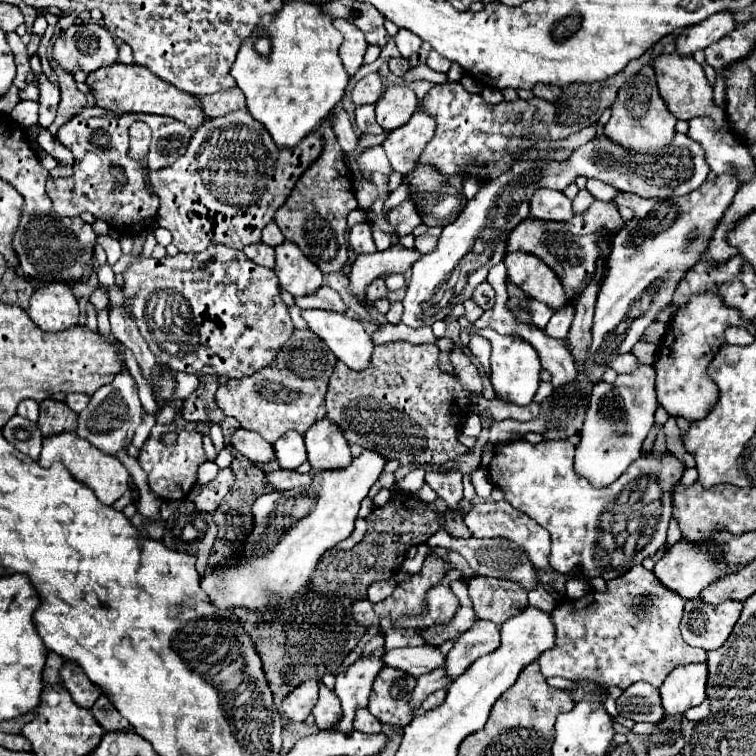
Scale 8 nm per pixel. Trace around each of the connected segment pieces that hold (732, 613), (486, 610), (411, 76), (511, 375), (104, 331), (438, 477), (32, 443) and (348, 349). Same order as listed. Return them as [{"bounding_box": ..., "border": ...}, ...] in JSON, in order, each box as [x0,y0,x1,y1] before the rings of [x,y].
[{"bounding_box":[680,598,742,650],"border":[[[700,598],[686,600],[680,622],[684,642],[704,650],[720,648],[730,636],[742,606],[738,600],[726,600],[722,604],[706,604]]]},{"bounding_box":[468,576,528,626],"border":[[[474,576],[468,580],[468,592],[474,602],[474,612],[480,620],[490,620],[502,626],[508,618],[520,614],[528,606],[526,590],[514,582]]]},{"bounding_box":[404,64,448,84],"border":[[[422,64],[422,66],[410,68],[410,70],[404,74],[404,80],[408,80],[408,82],[412,82],[412,80],[428,80],[428,82],[444,84],[444,82],[448,82],[448,74],[434,72],[434,70],[432,70],[432,68],[428,68],[426,64]]]},{"bounding_box":[480,330,542,406],"border":[[[480,330],[480,334],[484,338],[488,338],[492,344],[492,358],[490,358],[492,376],[490,376],[490,380],[492,380],[496,398],[510,402],[510,404],[518,404],[518,406],[530,404],[536,394],[536,388],[540,382],[540,370],[542,370],[536,350],[524,340],[518,340],[512,336],[502,336],[494,330]]]},{"bounding_box":[97,309,111,338],"border":[[[104,309],[97,314],[98,332],[105,338],[111,333],[111,325],[109,322],[108,310]]]},{"bounding_box":[426,472,462,510],"border":[[[426,472],[426,484],[446,502],[450,510],[456,510],[462,502],[462,474],[460,472]]]},{"bounding_box":[2,416,42,460],"border":[[[12,416],[8,424],[2,428],[4,438],[20,452],[28,454],[32,460],[40,456],[40,446],[42,446],[42,432],[38,430],[36,422],[30,422],[22,416]]]},{"bounding_box":[302,310,374,372],"border":[[[304,310],[302,316],[308,328],[322,338],[334,356],[350,370],[362,372],[370,366],[374,344],[358,320],[328,310]]]}]

